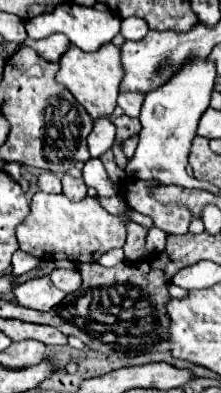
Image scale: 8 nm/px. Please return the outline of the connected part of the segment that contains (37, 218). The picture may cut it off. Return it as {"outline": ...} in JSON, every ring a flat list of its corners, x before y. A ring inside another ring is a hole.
{"outline":[[37,192,31,200,31,214,23,220,21,226,17,226,17,240,19,240,19,248,39,260,71,260,71,262,97,262,105,252,113,250,113,248,123,248,125,244,125,226,123,222,109,214,97,198,83,198,81,202,71,202,67,196,63,194,45,194,45,192]]}

